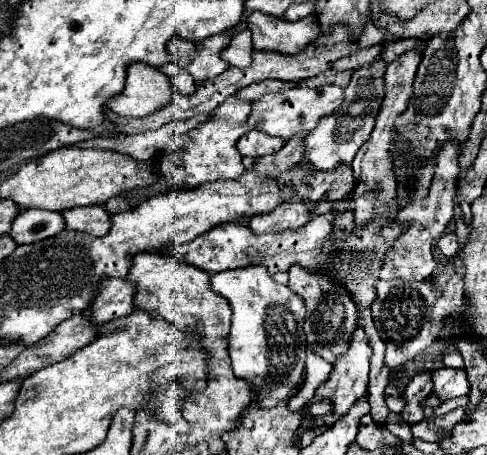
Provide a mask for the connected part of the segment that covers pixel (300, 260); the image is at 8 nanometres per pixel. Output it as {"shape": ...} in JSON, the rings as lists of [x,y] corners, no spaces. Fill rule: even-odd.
{"shape":[[[340,202],[334,212],[320,214],[298,230],[284,230],[278,234],[254,234],[248,226],[244,226],[240,222],[224,222],[224,224],[214,226],[212,230],[200,234],[192,242],[180,244],[180,246],[170,246],[164,252],[172,254],[180,262],[192,264],[208,274],[260,264],[268,270],[268,274],[274,276],[276,272],[288,272],[288,268],[296,264],[296,266],[308,268],[312,272],[318,272],[318,274],[326,272],[324,276],[338,278],[338,284],[342,284],[346,288],[346,292],[350,294],[350,298],[354,300],[354,304],[358,308],[360,328],[364,330],[364,334],[368,334],[368,342],[372,348],[372,368],[370,368],[370,386],[368,386],[370,414],[376,424],[384,424],[386,416],[390,412],[386,406],[386,398],[384,398],[384,388],[388,386],[388,370],[384,368],[384,342],[372,322],[372,302],[376,300],[374,284],[380,276],[384,256],[392,248],[394,240],[400,236],[404,224],[398,222],[396,218],[378,216],[364,226],[360,226],[360,224],[354,226],[352,234],[348,236],[334,228],[336,218],[340,218],[340,214],[344,214],[346,210],[348,210],[348,204]],[[332,234],[336,236],[336,240],[330,240]],[[364,256],[366,256],[366,260],[364,260]]]}

